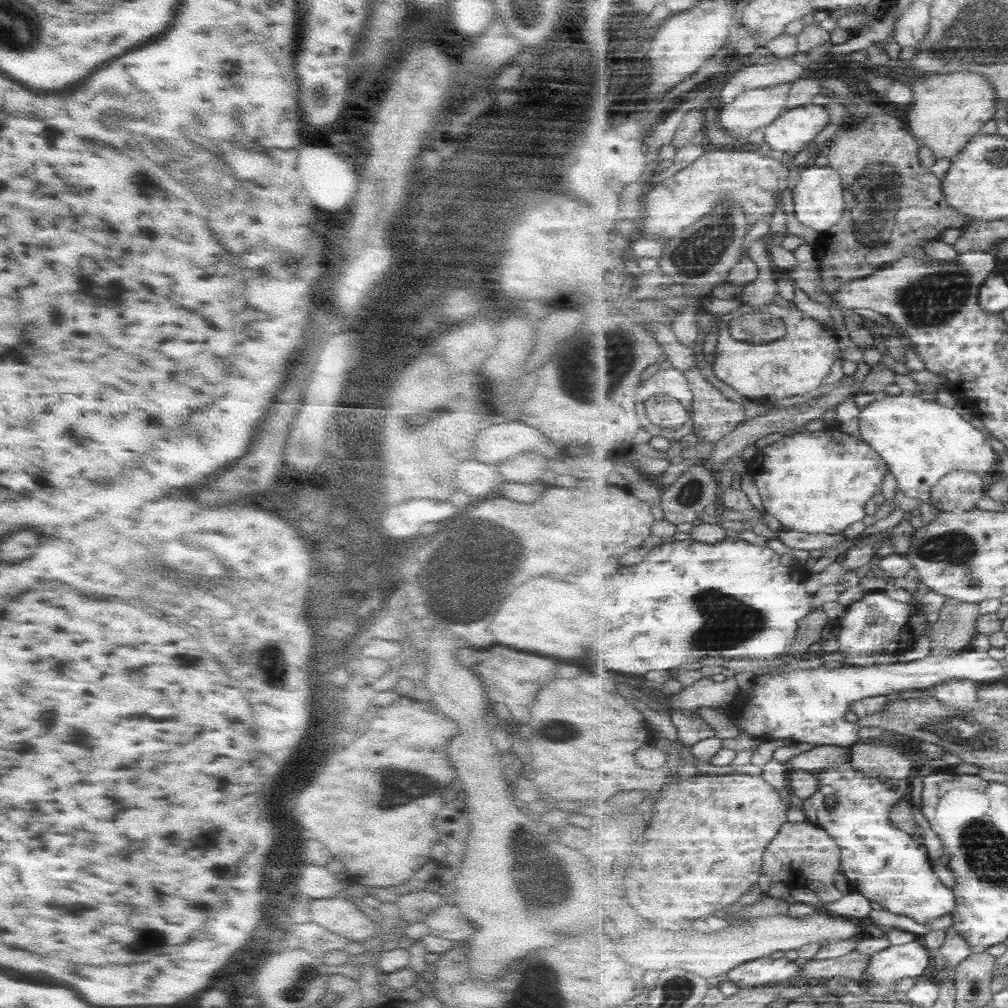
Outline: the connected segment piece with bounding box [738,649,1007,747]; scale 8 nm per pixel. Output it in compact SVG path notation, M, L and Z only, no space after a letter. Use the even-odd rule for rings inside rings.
M969 650L952 656L928 656L916 662L898 662L879 666L853 666L849 668L838 668L830 670L822 666L815 666L811 669L784 672L781 674L769 674L758 676L754 691L743 695L740 701L744 708L740 714L744 714L743 720L738 722L742 733L754 734L756 738L767 740L792 740L794 743L809 742L817 745L834 745L842 747L853 747L860 740L858 724L847 724L844 721L846 714L852 710L852 704L863 698L875 696L894 696L904 690L933 690L939 684L961 680L972 681L980 685L988 685L998 682L1006 676L1007 668L1004 661L994 660L988 656L988 652Z

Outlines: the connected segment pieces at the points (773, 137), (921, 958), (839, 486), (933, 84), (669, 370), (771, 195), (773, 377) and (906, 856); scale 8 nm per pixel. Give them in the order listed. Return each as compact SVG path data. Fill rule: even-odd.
M811 104L796 108L778 118L765 129L765 142L780 152L806 151L826 126L830 126L830 112L826 105Z
M911 941L900 945L892 945L892 947L872 956L870 965L866 969L866 983L864 987L874 996L878 998L886 998L884 1002L890 1002L888 998L895 996L896 986L900 980L904 978L920 978L924 972L930 968L932 964L933 954L925 945L917 941Z
M824 428L819 431L803 431L802 433L796 433L792 436L781 436L775 443L772 443L762 449L759 449L758 454L755 458L749 460L750 474L756 477L756 483L758 483L759 492L764 500L766 511L770 515L773 515L777 520L782 523L785 530L796 530L806 533L817 533L817 534L843 534L845 530L848 530L852 524L860 522L868 516L866 512L866 504L882 493L882 487L885 486L886 475L890 474L890 466L886 464L886 460L878 454L877 450L874 450L868 442L858 436L852 436L848 432L833 428Z
M954 72L946 76L932 76L922 78L912 84L915 91L914 107L909 112L910 129L920 140L922 145L930 146L933 154L938 158L956 158L960 156L965 148L973 142L976 134L981 134L984 126L997 116L997 89L980 74L974 72Z
M674 366L656 368L644 377L638 392L638 412L644 430L654 437L661 434L661 426L655 425L649 418L646 401L658 395L672 396L692 413L695 408L695 394L687 374Z
M718 148L717 151L706 151L702 156L700 156L691 165L688 165L686 168L682 169L676 175L672 176L672 178L670 178L670 177L666 178L662 182L657 183L656 185L654 185L651 188L651 190L646 195L646 198L644 199L644 218L643 218L642 227L640 227L640 230L642 230L642 234L644 234L644 237L646 237L646 236L662 236L662 238L671 239L672 237L675 237L676 235L680 234L680 232L684 231L685 228L688 228L688 227L696 224L696 222L702 221L704 218L706 218L706 216L709 216L713 212L713 210L716 209L716 207L718 207L718 203L726 203L726 205L730 205L730 206L734 205L734 206L744 207L744 209L747 210L748 221L750 221L750 228L752 228L754 225L756 225L756 222L761 221L762 219L771 220L772 217L774 216L774 213L776 212L776 210L778 210L778 208L784 208L783 204L781 203L781 200L780 200L780 205L778 206L778 202L779 202L778 195L781 194L781 199L782 199L782 193L784 192L784 190L788 190L788 188L790 188L790 180L788 180L788 178L790 178L790 168L788 168L788 166L784 166L784 164L782 164L782 162L780 162L780 160L776 160L776 158L772 158L769 156L762 156L762 154L758 154L758 152L738 152L736 150L728 150L728 149L724 149L724 148Z
M774 303L758 310L774 313L782 318L788 326L788 334L778 342L747 343L733 336L730 327L734 318L729 322L726 318L719 320L720 331L714 365L716 376L750 401L760 404L774 404L822 389L822 384L832 374L832 366L842 358L836 332L813 317L807 317L796 304L782 307Z
M846 761L834 767L816 772L820 780L820 791L804 802L802 809L807 822L825 829L841 844L843 870L850 886L872 902L878 902L884 910L894 912L900 916L914 918L920 924L930 924L938 918L952 914L958 906L957 892L948 888L935 869L930 851L926 843L918 842L913 833L899 829L893 823L893 811L902 800L909 798L912 788L910 779L891 779L882 782L879 777L863 773L854 766L853 761ZM835 796L837 804L831 808L826 806L826 798Z

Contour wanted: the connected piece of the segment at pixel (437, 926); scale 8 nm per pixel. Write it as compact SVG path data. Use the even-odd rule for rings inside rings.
M447 902L426 915L423 920L430 933L445 939L466 941L474 933L474 925L469 918L456 906Z

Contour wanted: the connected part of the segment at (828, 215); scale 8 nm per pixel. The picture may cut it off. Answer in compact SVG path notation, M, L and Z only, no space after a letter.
M813 166L805 170L794 189L795 214L801 224L823 234L840 223L848 210L844 180L836 168L830 166Z

